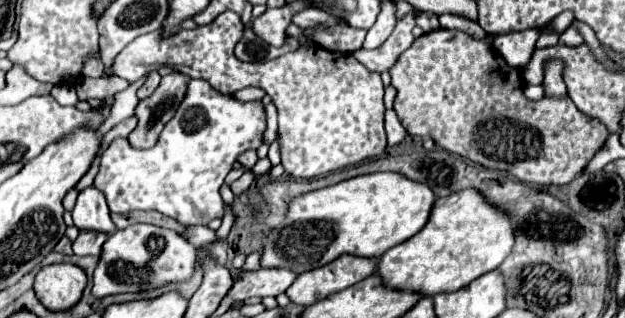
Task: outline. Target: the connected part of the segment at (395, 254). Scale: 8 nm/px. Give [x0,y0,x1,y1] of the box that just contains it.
[377,188,515,296]

